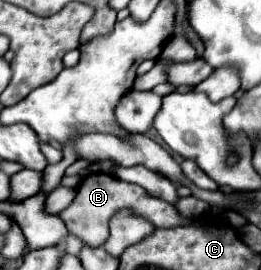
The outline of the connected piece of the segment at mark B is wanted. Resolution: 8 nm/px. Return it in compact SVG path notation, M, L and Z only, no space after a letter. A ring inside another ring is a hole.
M99 171L97 175L89 175L81 181L81 185L77 187L77 197L73 199L73 203L65 211L61 211L61 219L65 221L69 233L83 239L85 245L99 247L105 243L105 239L109 235L111 215L117 213L119 209L131 209L137 215L143 215L145 219L149 219L155 227L179 227L179 225L193 225L195 223L193 219L179 215L171 203L163 203L163 199L149 195L143 187L133 185L133 183L125 183L125 181L115 179L113 175L103 173L103 171Z

